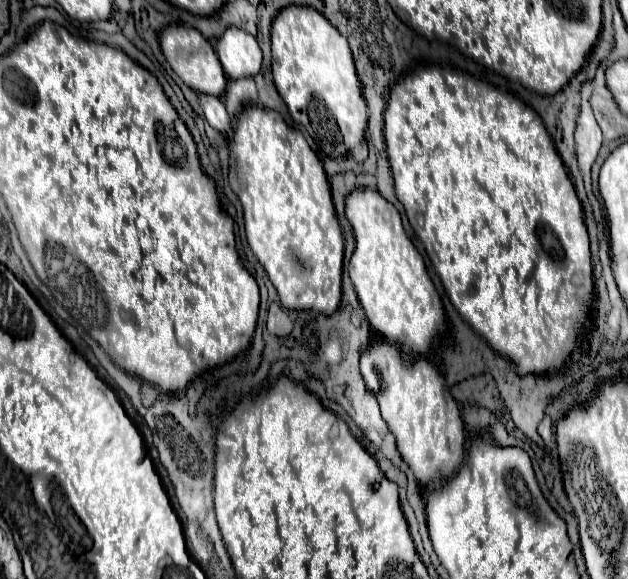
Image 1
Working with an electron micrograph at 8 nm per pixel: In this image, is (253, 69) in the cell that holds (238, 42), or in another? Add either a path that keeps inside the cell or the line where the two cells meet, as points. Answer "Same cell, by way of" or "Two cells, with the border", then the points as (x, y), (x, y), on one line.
Same cell, by way of (245, 56)

